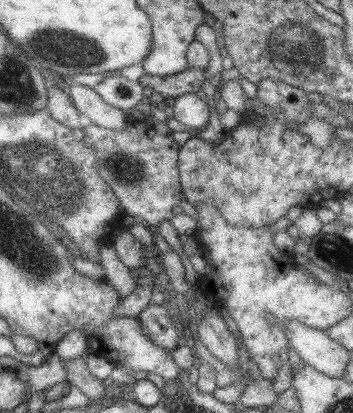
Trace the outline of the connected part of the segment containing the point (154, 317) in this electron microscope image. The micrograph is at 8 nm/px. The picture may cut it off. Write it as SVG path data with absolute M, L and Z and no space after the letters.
M162 304L148 305L136 319L140 325L141 335L162 347L171 356L180 340L166 308Z

